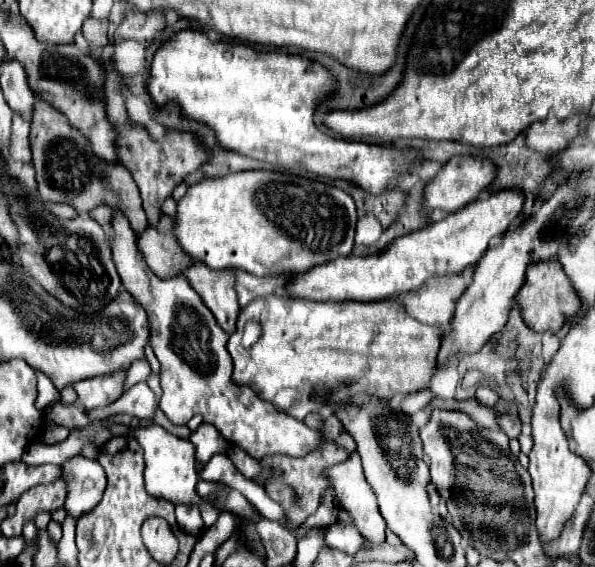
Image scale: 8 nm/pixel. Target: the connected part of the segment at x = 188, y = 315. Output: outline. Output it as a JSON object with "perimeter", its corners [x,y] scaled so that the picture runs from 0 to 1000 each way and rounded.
{"perimeter":[[[197,372],[193,386],[190,386],[190,457],[197,464],[197,478],[203,485],[207,506],[224,520],[227,531],[234,531],[234,538],[244,545],[247,559],[250,559],[250,573],[254,573],[254,612],[257,623],[264,626],[267,640],[271,640],[271,683],[274,683],[274,700],[267,718],[274,721],[274,728],[281,732],[281,739],[291,750],[311,750],[324,732],[338,732],[345,746],[361,750],[361,757],[388,781],[405,788],[418,806],[439,813],[452,802],[486,802],[486,806],[509,806],[529,792],[536,792],[539,774],[560,778],[563,785],[576,788],[583,799],[597,795],[597,778],[593,771],[580,760],[580,753],[573,750],[573,743],[563,732],[553,732],[550,739],[543,739],[543,757],[529,760],[523,753],[516,753],[509,743],[499,743],[492,735],[486,735],[476,725],[466,725],[455,711],[435,704],[429,697],[429,690],[422,690],[412,679],[395,679],[388,672],[388,626],[382,619],[382,598],[385,591],[371,584],[371,577],[361,570],[361,559],[355,556],[355,549],[348,549],[348,541],[341,541],[341,531],[334,531],[334,520],[328,520],[328,513],[321,513],[321,503],[314,499],[314,492],[308,492],[308,485],[294,485],[281,492],[267,492],[244,464],[240,457],[234,457],[234,446],[227,443],[227,407],[217,400],[213,383]]]}

